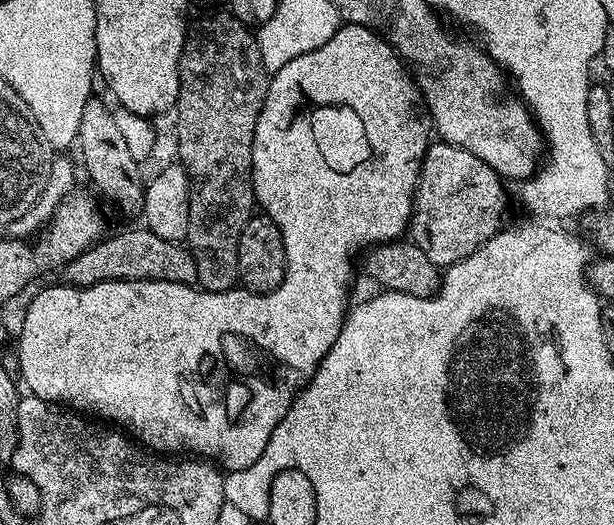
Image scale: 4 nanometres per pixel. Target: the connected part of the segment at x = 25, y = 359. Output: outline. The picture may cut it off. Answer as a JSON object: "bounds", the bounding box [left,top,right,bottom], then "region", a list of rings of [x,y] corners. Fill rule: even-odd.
{"bounds":[18,24,431,472],"region":[[[349,24],[339,26],[336,36],[332,36],[328,44],[316,48],[316,52],[296,56],[296,60],[288,60],[284,68],[273,71],[264,108],[256,120],[256,132],[252,140],[254,201],[261,213],[267,214],[276,228],[280,228],[286,249],[286,271],[282,283],[267,294],[242,292],[239,298],[203,290],[197,285],[185,286],[175,282],[101,282],[95,286],[46,286],[27,304],[26,315],[22,318],[22,331],[18,334],[18,370],[26,381],[25,389],[37,398],[43,398],[45,402],[73,407],[75,411],[97,416],[115,427],[124,428],[127,435],[135,439],[142,438],[143,447],[166,456],[173,455],[173,450],[191,450],[194,453],[191,455],[209,460],[226,472],[243,470],[248,468],[248,464],[256,464],[256,460],[260,460],[260,452],[268,448],[268,440],[272,432],[276,432],[276,424],[284,420],[288,408],[340,336],[340,328],[348,313],[346,289],[354,274],[354,253],[361,246],[370,248],[375,244],[392,242],[407,233],[410,213],[414,211],[416,179],[422,169],[422,158],[431,144],[430,115],[407,63],[373,30]]]}

